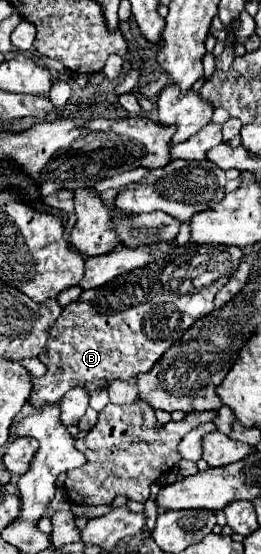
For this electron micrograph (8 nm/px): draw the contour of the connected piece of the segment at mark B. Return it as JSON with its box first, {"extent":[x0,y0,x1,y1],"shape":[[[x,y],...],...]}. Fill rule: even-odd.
{"extent":[31,243,241,409],"shape":[[[185,243],[181,247],[177,245],[173,255],[165,255],[165,259],[149,263],[149,267],[119,275],[99,289],[83,291],[79,301],[67,305],[51,327],[45,351],[39,355],[49,371],[43,377],[31,377],[31,403],[37,409],[47,403],[59,403],[63,395],[77,385],[91,393],[109,387],[115,379],[135,383],[137,375],[151,371],[153,363],[157,363],[197,319],[213,311],[213,297],[233,277],[241,257],[239,247]],[[165,265],[175,265],[175,271],[167,269],[167,287],[161,283]],[[145,275],[151,281],[147,295]]]}

